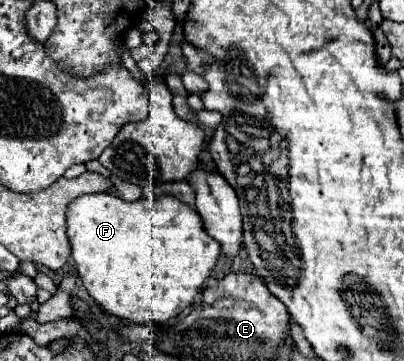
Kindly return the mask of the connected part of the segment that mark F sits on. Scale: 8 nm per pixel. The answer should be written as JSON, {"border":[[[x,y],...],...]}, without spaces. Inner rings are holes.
{"border":[[[110,193],[80,195],[68,205],[66,223],[70,257],[90,297],[106,313],[150,327],[164,325],[168,319],[178,317],[188,305],[192,305],[194,297],[200,293],[200,285],[210,277],[210,271],[220,257],[220,247],[204,231],[200,215],[170,195],[154,201],[140,199],[134,203]]]}

